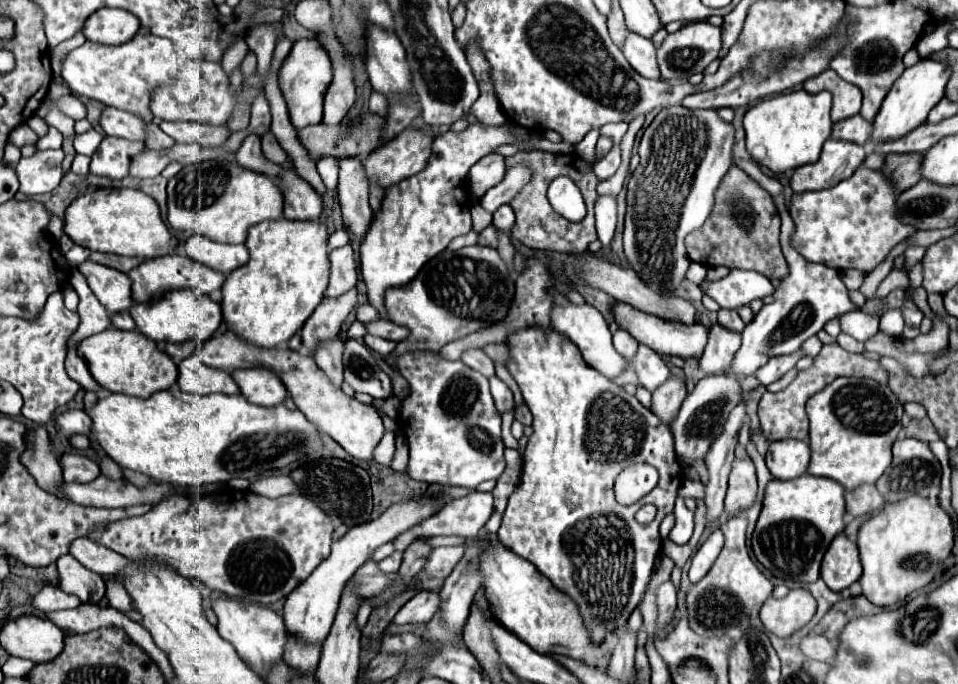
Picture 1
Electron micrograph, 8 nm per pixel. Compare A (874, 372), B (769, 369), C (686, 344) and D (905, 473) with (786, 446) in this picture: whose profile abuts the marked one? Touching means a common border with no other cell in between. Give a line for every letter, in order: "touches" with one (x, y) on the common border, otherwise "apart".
A: touches (790, 438)
B: apart
C: apart
D: apart

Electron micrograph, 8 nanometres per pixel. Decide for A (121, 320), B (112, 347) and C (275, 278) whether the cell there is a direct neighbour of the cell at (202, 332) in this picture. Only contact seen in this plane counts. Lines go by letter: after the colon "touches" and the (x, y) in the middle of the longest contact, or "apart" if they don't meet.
A: touches (133, 318)
B: touches (147, 337)
C: touches (221, 312)

